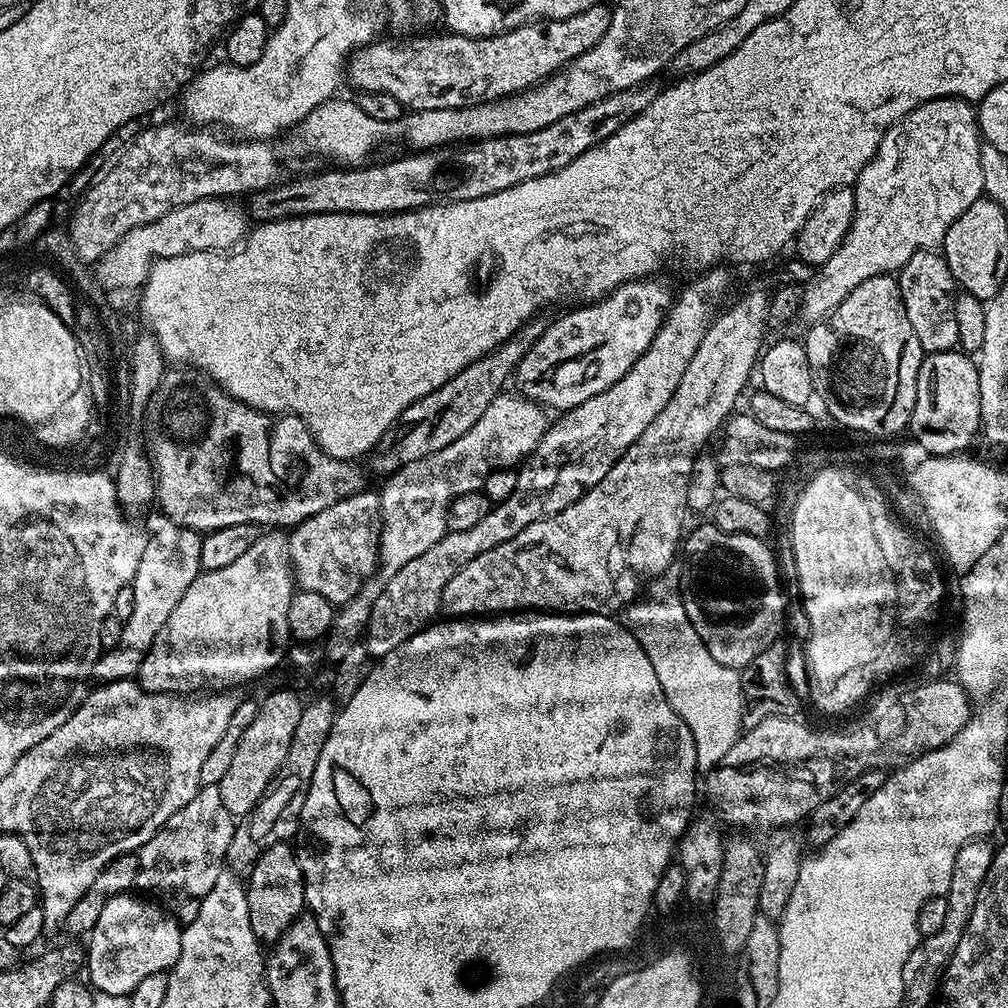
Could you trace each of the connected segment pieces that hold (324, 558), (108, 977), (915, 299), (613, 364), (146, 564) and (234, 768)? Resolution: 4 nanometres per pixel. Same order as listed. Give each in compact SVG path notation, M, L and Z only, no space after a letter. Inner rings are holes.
M365 490L318 510L287 533L294 580L303 591L322 594L334 606L350 602L380 563L380 494Z
M125 894L110 898L106 906L102 906L102 914L98 914L98 922L93 926L86 943L86 969L88 968L87 979L91 987L97 993L106 992L112 995L127 996L142 982L142 978L150 974L168 972L176 964L180 953L180 933L182 925L179 919L167 916L156 904L147 904L139 900L136 894Z
M936 250L915 252L910 262L901 266L898 279L902 302L906 306L906 318L910 318L910 326L914 326L914 334L918 334L918 342L924 353L953 351L959 342L955 314L958 285L943 255Z
M660 278L627 280L601 300L585 303L580 306L584 308L549 323L515 370L519 391L545 409L567 410L614 386L648 349L672 306L674 292L656 279Z
M164 522L156 533L148 536L146 550L142 550L142 558L138 558L138 570L130 585L134 590L134 614L124 621L117 648L101 651L94 673L97 681L130 680L139 673L142 658L150 650L158 630L166 626L166 618L170 618L174 606L182 602L182 594L190 590L190 582L194 582L194 578L202 571L201 539L201 533L193 528L184 528L181 524L171 522Z
M291 687L280 688L272 692L256 705L254 722L246 726L246 734L238 742L238 750L234 750L234 759L226 769L226 775L219 782L222 794L222 806L230 810L234 818L244 817L263 799L273 785L280 768L286 762L290 742L293 741L294 730L301 719L305 701Z

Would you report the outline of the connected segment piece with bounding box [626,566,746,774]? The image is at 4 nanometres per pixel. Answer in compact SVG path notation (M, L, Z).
M679 567L667 568L655 577L643 589L642 598L628 605L626 615L626 627L646 650L654 674L662 682L666 702L674 706L674 714L686 722L694 736L697 769L704 774L711 772L730 754L730 746L734 746L745 727L746 709L739 671L717 662L710 650L706 650L706 642L702 642L698 630L694 630L680 593Z

